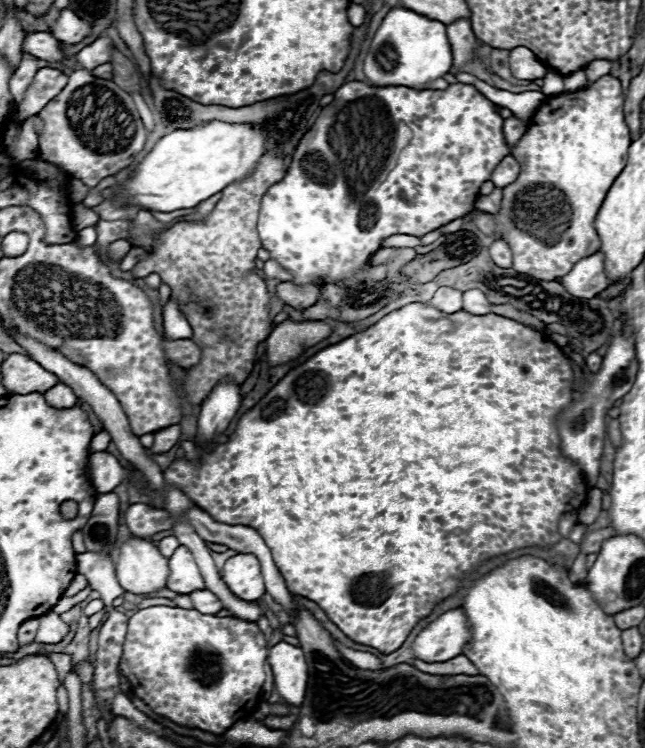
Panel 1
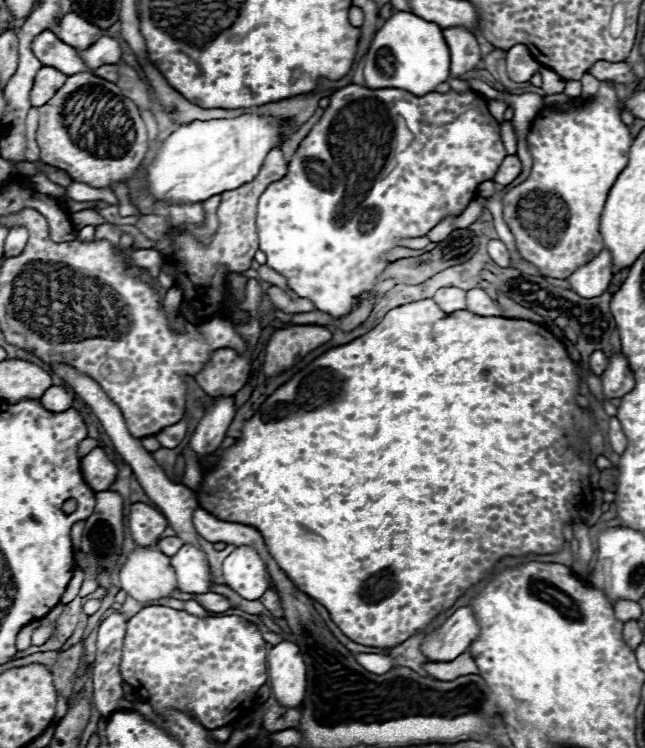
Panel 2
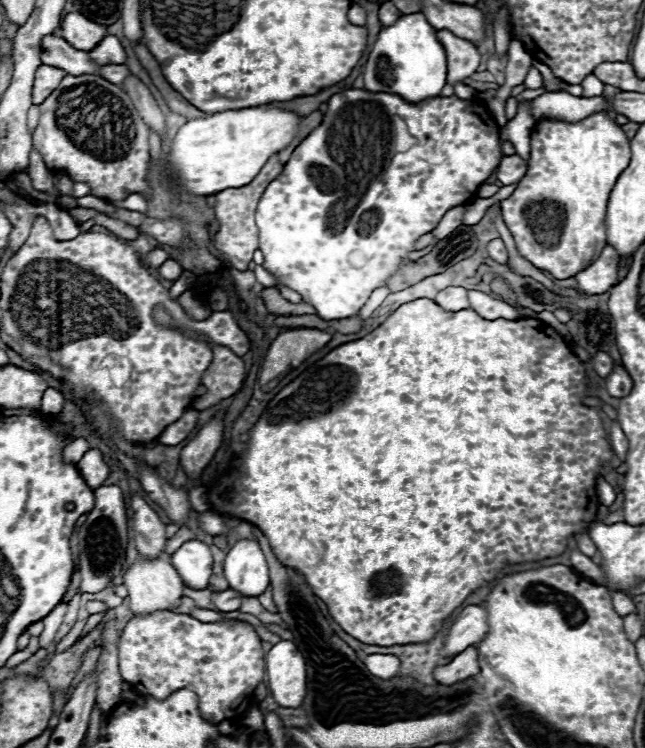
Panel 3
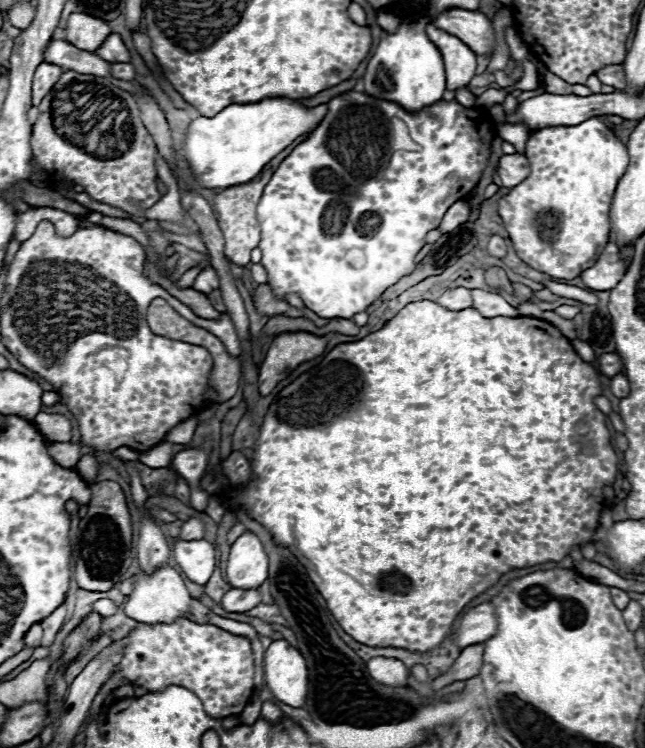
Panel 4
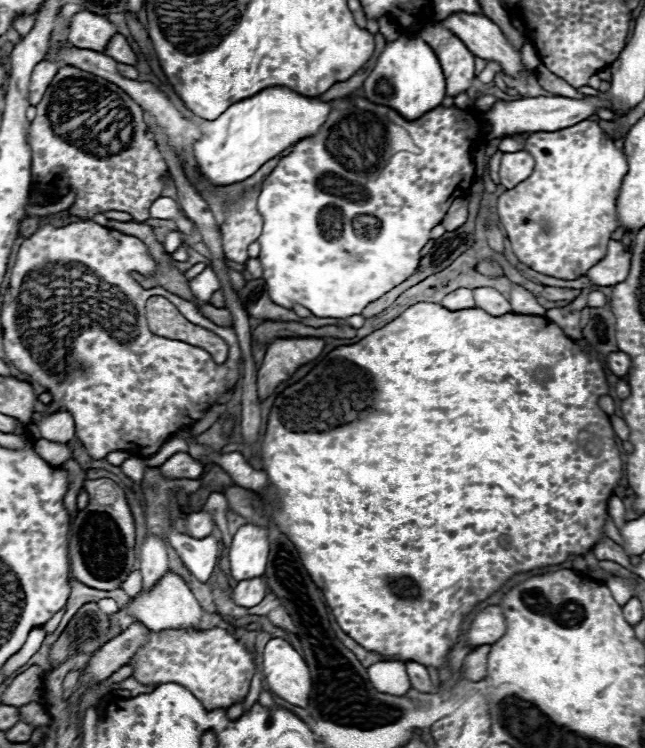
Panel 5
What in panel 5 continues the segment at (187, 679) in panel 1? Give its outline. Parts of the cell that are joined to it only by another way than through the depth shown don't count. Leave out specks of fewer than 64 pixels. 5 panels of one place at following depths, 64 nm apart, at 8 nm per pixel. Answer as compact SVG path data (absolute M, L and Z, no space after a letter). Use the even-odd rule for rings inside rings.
M222 628L150 632L148 642L132 656L130 664L136 664L132 676L140 682L154 686L164 682L182 684L202 700L206 710L230 708L242 700L254 674L254 662L246 646Z

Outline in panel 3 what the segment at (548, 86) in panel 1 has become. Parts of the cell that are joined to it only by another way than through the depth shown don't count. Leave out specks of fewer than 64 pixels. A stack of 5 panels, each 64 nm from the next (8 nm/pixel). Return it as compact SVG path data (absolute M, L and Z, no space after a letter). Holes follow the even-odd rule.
M534 62L534 66L542 72L542 76L544 76L544 88L546 90L554 90L556 88L556 84L554 84L554 80L558 80L554 74L552 74L552 70L546 66L546 64L542 64L542 62Z

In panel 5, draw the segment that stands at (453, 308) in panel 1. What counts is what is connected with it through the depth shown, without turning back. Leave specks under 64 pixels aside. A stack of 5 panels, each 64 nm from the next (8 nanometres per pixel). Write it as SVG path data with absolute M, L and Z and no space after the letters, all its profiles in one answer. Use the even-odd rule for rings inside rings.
M460 288L460 290L452 292L452 294L448 294L448 296L442 300L442 306L448 308L448 310L466 310L466 308L474 308L472 290Z

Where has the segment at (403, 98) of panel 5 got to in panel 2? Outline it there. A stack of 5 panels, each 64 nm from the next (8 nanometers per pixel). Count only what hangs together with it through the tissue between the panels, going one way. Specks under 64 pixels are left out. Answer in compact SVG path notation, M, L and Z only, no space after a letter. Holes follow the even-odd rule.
M394 12L376 32L366 54L364 78L366 88L400 88L414 96L436 92L436 86L450 76L450 52L442 28L410 12Z

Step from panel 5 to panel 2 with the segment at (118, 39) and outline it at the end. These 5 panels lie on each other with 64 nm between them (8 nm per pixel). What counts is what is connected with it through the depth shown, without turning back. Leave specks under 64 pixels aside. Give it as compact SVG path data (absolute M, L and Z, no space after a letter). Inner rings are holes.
M110 36L98 38L88 50L82 50L80 56L84 58L84 62L86 62L86 66L90 70L96 70L98 66L104 66L106 62L118 64L122 60L122 52L120 52L118 40L110 38Z

